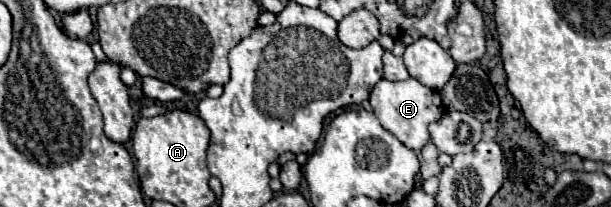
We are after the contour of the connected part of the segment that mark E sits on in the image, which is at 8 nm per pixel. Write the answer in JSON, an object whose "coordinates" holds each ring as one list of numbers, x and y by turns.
{"coordinates":[[408,78,404,82,390,82,390,80,380,80,372,94,370,94,370,106,374,110,374,116,380,120,380,124,392,134,396,136,406,148,414,150,416,154,420,154,420,150,426,146,426,142,430,140,428,134,428,126,436,120,442,118,442,100,440,94,436,90,430,90,426,86,422,86,418,80]]}

